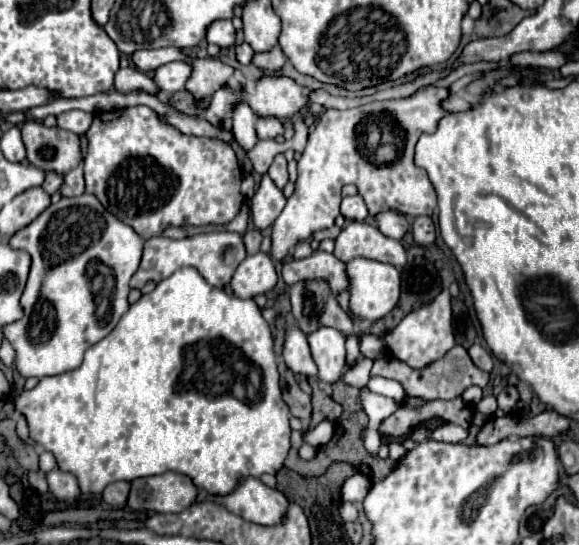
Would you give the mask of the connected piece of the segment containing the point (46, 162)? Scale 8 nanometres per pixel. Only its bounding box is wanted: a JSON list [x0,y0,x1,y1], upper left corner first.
[22,122,82,176]

